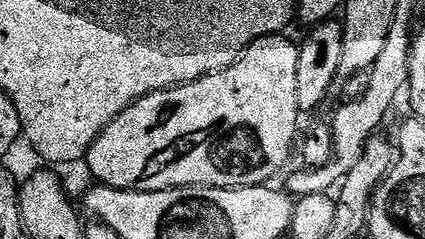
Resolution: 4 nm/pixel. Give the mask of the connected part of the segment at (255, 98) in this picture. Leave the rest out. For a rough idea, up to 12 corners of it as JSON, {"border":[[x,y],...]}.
{"border":[[299,46],[133,102],[91,144],[116,190],[268,183]]}

